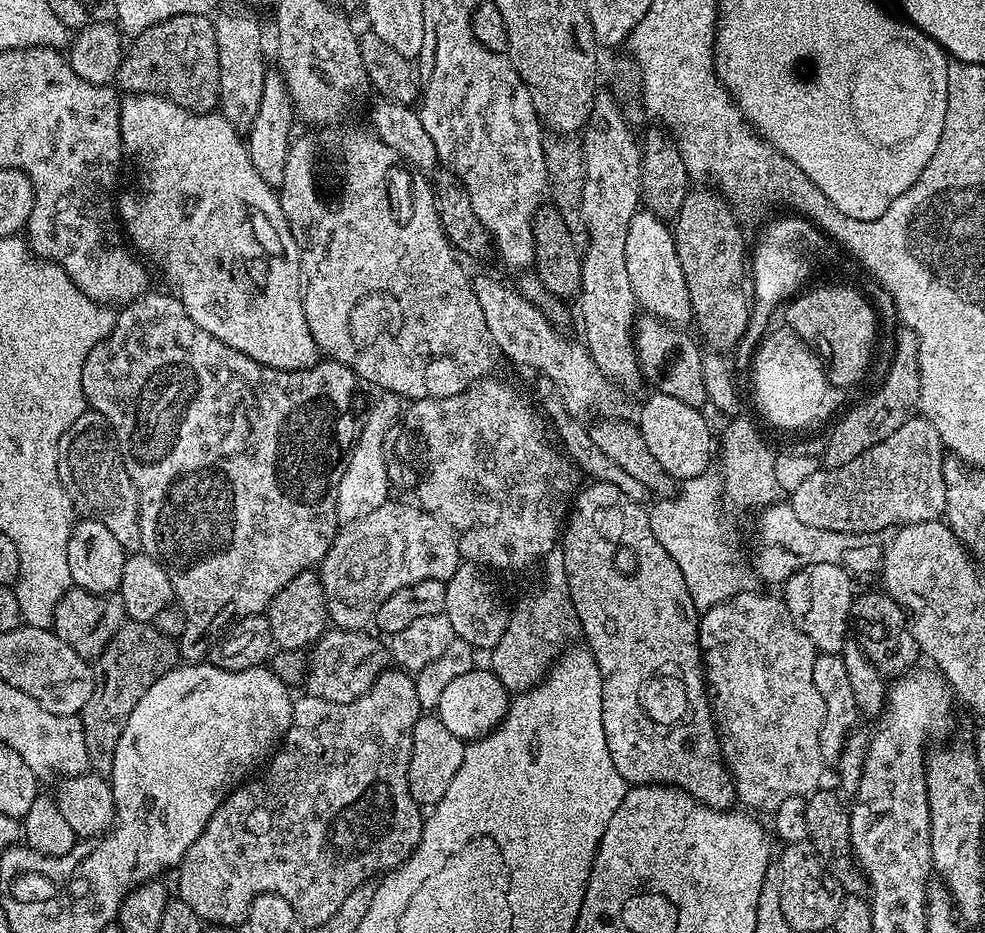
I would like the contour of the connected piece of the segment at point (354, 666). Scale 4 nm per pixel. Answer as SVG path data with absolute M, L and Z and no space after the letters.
M329 627L311 645L310 655L307 657L307 695L330 702L354 702L354 698L364 694L390 664L389 645L379 635L376 636L371 636L368 630Z

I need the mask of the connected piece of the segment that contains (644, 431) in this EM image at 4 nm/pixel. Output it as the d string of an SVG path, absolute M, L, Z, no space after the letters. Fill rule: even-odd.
M653 391L652 397L640 408L638 427L642 439L650 454L662 465L662 470L670 474L677 482L698 478L714 457L712 444L712 428L701 409L686 406L686 402L678 402L678 398L670 398L670 394Z

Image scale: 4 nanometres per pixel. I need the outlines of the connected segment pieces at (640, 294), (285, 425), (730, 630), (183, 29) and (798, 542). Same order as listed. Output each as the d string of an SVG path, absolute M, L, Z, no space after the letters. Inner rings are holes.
M647 210L636 211L630 218L630 230L626 230L626 274L630 274L630 290L634 290L637 305L647 315L677 326L693 323L690 290L686 290L682 262L678 262L673 229Z
M149 290L149 291L147 291L147 292L145 292L145 293L144 293L144 295L142 295L142 296L140 296L140 297L139 297L139 298L138 298L138 299L136 299L136 300L131 300L131 302L130 302L130 303L128 303L128 304L125 304L125 305L123 305L123 307L121 307L121 308L120 308L120 309L119 309L119 311L117 311L117 313L116 313L116 321L115 321L115 322L114 322L114 326L113 326L113 327L112 327L112 329L111 329L111 330L110 330L110 334L109 334L109 335L108 335L108 337L106 337L106 338L105 338L105 340L103 340L103 341L102 341L102 342L98 342L98 346L94 346L94 350L90 350L90 354L89 354L89 355L88 355L88 357L87 357L87 358L86 358L86 362L85 362L85 363L84 363L84 365L83 365L83 366L82 366L82 390L83 390L83 391L84 391L84 399L85 399L85 401L86 401L86 404L87 404L87 407L88 407L88 408L89 408L89 409L91 409L91 411L93 411L93 412L100 412L100 413L102 413L102 415L103 415L103 416L104 416L104 417L105 417L105 418L106 418L106 422L107 422L107 423L108 423L108 426L109 426L109 429L110 429L110 431L111 431L111 433L112 433L112 438L113 438L113 440L115 440L115 441L116 441L116 449L117 449L117 450L118 450L118 451L119 451L119 452L120 452L120 457L121 457L121 458L122 458L122 462L123 462L123 463L124 463L124 465L125 465L125 466L126 466L126 474L130 474L130 478L131 478L131 479L132 479L132 485L133 485L133 486L135 486L135 488L136 488L136 493L137 493L137 494L138 494L138 510L139 510L139 511L140 511L140 548L141 548L141 549L142 549L142 552L143 552L143 555L146 555L146 556L152 556L152 557L154 557L154 559L155 559L155 560L157 560L157 562L158 562L158 563L160 563L160 565L162 565L162 567L163 567L163 568L165 568L165 570L167 570L167 572L168 572L168 576L169 576L169 578L171 578L171 580L172 580L172 590L173 590L173 593L174 593L174 600L175 600L175 603L177 603L177 604L179 604L179 606L180 606L180 609L181 609L181 610L182 610L182 611L183 611L183 612L184 612L184 629L183 629L183 630L182 630L182 634L181 634L181 635L180 635L180 636L179 636L179 638L178 638L178 647L179 647L179 649L180 649L180 660L181 660L181 661L184 661L184 662L200 662L200 661L203 661L203 660L204 660L204 659L205 659L205 657L207 657L207 655L208 655L208 647L209 647L209 646L210 646L210 645L211 645L211 644L212 644L212 641L213 641L213 640L215 640L215 639L217 639L217 637L219 637L219 636L220 636L220 635L221 635L221 633L223 633L223 632L224 632L224 631L225 631L225 629L227 629L227 628L228 628L228 627L229 627L229 625L231 625L231 624L232 624L232 623L233 623L233 622L235 622L235 621L238 621L238 620L241 620L241 619L242 619L242 618L243 618L243 617L244 617L244 616L259 616L259 615L261 615L261 613L263 613L263 612L264 612L264 611L265 611L265 609L267 609L267 607L268 607L268 604L269 604L269 602L271 602L271 600L272 600L272 599L273 599L273 598L274 598L274 594L278 594L278 590L282 590L282 586L286 586L286 582L290 582L290 578L294 578L294 577L295 577L295 576L297 576L297 575L298 575L298 574L302 574L302 573L303 573L303 572L306 572L306 571L309 571L309 570L312 570L312 569L315 569L315 568L316 568L316 567L317 567L317 565L319 565L319 563L320 563L320 561L321 561L321 560L323 560L323 559L324 559L324 555L326 555L326 554L327 554L327 553L328 553L328 551L329 551L329 550L330 550L330 546L331 546L331 545L332 545L332 543L333 543L333 542L334 542L334 538L335 538L335 537L336 537L336 533L337 533L337 531L338 531L338 521L337 521L337 518L336 518L336 487L337 487L337 486L338 486L338 482L342 482L342 474L343 474L343 473L344 473L344 471L345 471L345 470L346 470L346 462L347 462L347 461L348 461L348 460L349 460L349 459L350 459L350 458L351 458L351 456L352 456L352 447L354 447L354 446L355 446L355 444L356 444L356 438L357 438L357 435L358 435L358 433L359 433L359 431L360 431L360 426L361 426L361 421L360 421L360 420L359 420L359 419L358 419L358 412L357 412L357 416L356 416L356 384L357 384L357 385L358 385L358 377L356 377L356 375L355 375L355 374L354 374L354 370L350 370L350 369L349 369L349 368L348 368L348 367L346 367L346 365L344 365L344 364L340 364L340 363L338 363L338 361L337 361L337 360L334 360L334 359L331 359L331 358L324 358L324 359L321 359L321 360L320 360L320 361L319 361L319 362L317 362L317 363L315 363L315 364L312 364L312 365L311 365L311 366L310 366L310 367L309 367L309 368L299 368L299 369L298 369L298 370L290 370L290 371L289 371L289 372L287 372L287 373L286 373L286 374L285 374L285 376L280 376L280 378L278 378L278 376L276 376L276 378L274 378L274 376L258 376L258 370L254 370L254 366L252 366L252 370L250 370L250 368L248 368L248 366L250 366L250 364L248 364L248 362L246 362L246 358L240 358L240 368L238 368L238 366L234 366L234 368L230 368L230 370L232 370L232 374L230 374L230 378L228 378L228 376L224 376L224 380L222 380L222 372L224 372L224 370L222 370L222 366L220 366L220 364L218 364L218 362L224 362L224 360L218 360L218 356L216 356L216 352L218 352L218 341L219 341L219 339L218 339L218 338L214 338L214 334L210 334L210 333L209 333L209 332L207 332L207 331L206 331L206 330L202 330L202 326L198 326L198 322L194 322L194 318L190 318L190 314L186 314L186 310L185 310L185 309L184 309L184 307L183 307L183 306L182 306L182 302L181 302L181 301L180 301L180 300L179 300L179 299L178 299L178 298L177 298L177 297L176 297L176 296L175 296L175 295L172 295L172 294L169 294L169 296L167 296L167 294L166 294L166 293L164 293L164 292L155 292L155 290Z
M763 590L739 592L700 616L700 662L704 665L704 682L720 738L720 752L732 773L737 801L753 813L775 814L786 798L807 797L821 787L826 765L820 745L824 703L822 694L814 687L817 655L810 638L798 630L779 595L767 596Z
M178 14L131 37L123 53L118 84L134 96L154 94L191 112L216 112L220 102L220 71L213 17Z
M791 503L772 504L760 516L756 524L756 557L752 564L756 572L768 584L783 585L795 572L818 562L830 562L830 566L842 566L853 578L879 577L882 572L882 548L876 545L877 537L870 532L839 532L818 530L818 526L806 526L806 522L794 514Z

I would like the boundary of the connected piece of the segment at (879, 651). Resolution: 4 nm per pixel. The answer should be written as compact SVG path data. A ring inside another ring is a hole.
M883 590L864 592L852 601L851 627L854 629L854 638L862 646L866 658L874 662L874 666L886 678L904 676L913 671L921 659L920 647L912 633L912 625L908 614L893 596Z

